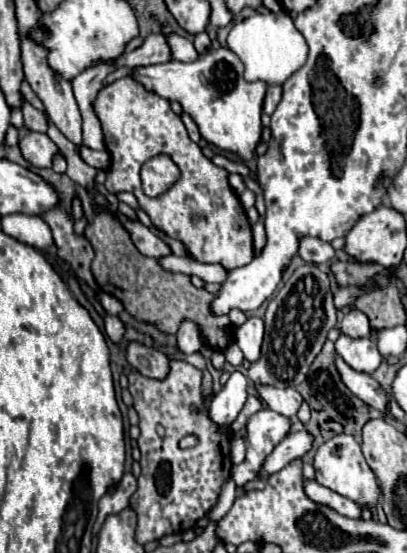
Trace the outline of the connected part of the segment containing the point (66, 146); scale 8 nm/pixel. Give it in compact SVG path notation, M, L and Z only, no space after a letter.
M47 120L47 124L49 124L47 136L59 146L61 154L63 154L65 160L67 160L67 176L69 176L75 184L85 186L87 190L93 190L93 178L95 178L97 170L91 168L91 166L87 166L87 164L79 158L79 154L75 152L73 144L57 130L57 126L55 126L51 120Z

